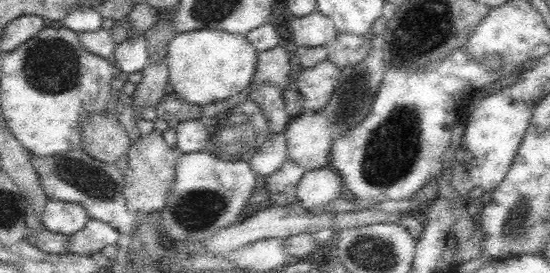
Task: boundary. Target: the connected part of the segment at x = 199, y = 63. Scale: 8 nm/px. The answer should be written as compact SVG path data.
M222 30L180 32L168 43L165 63L173 92L184 102L206 106L246 90L254 78L258 51L246 36Z

